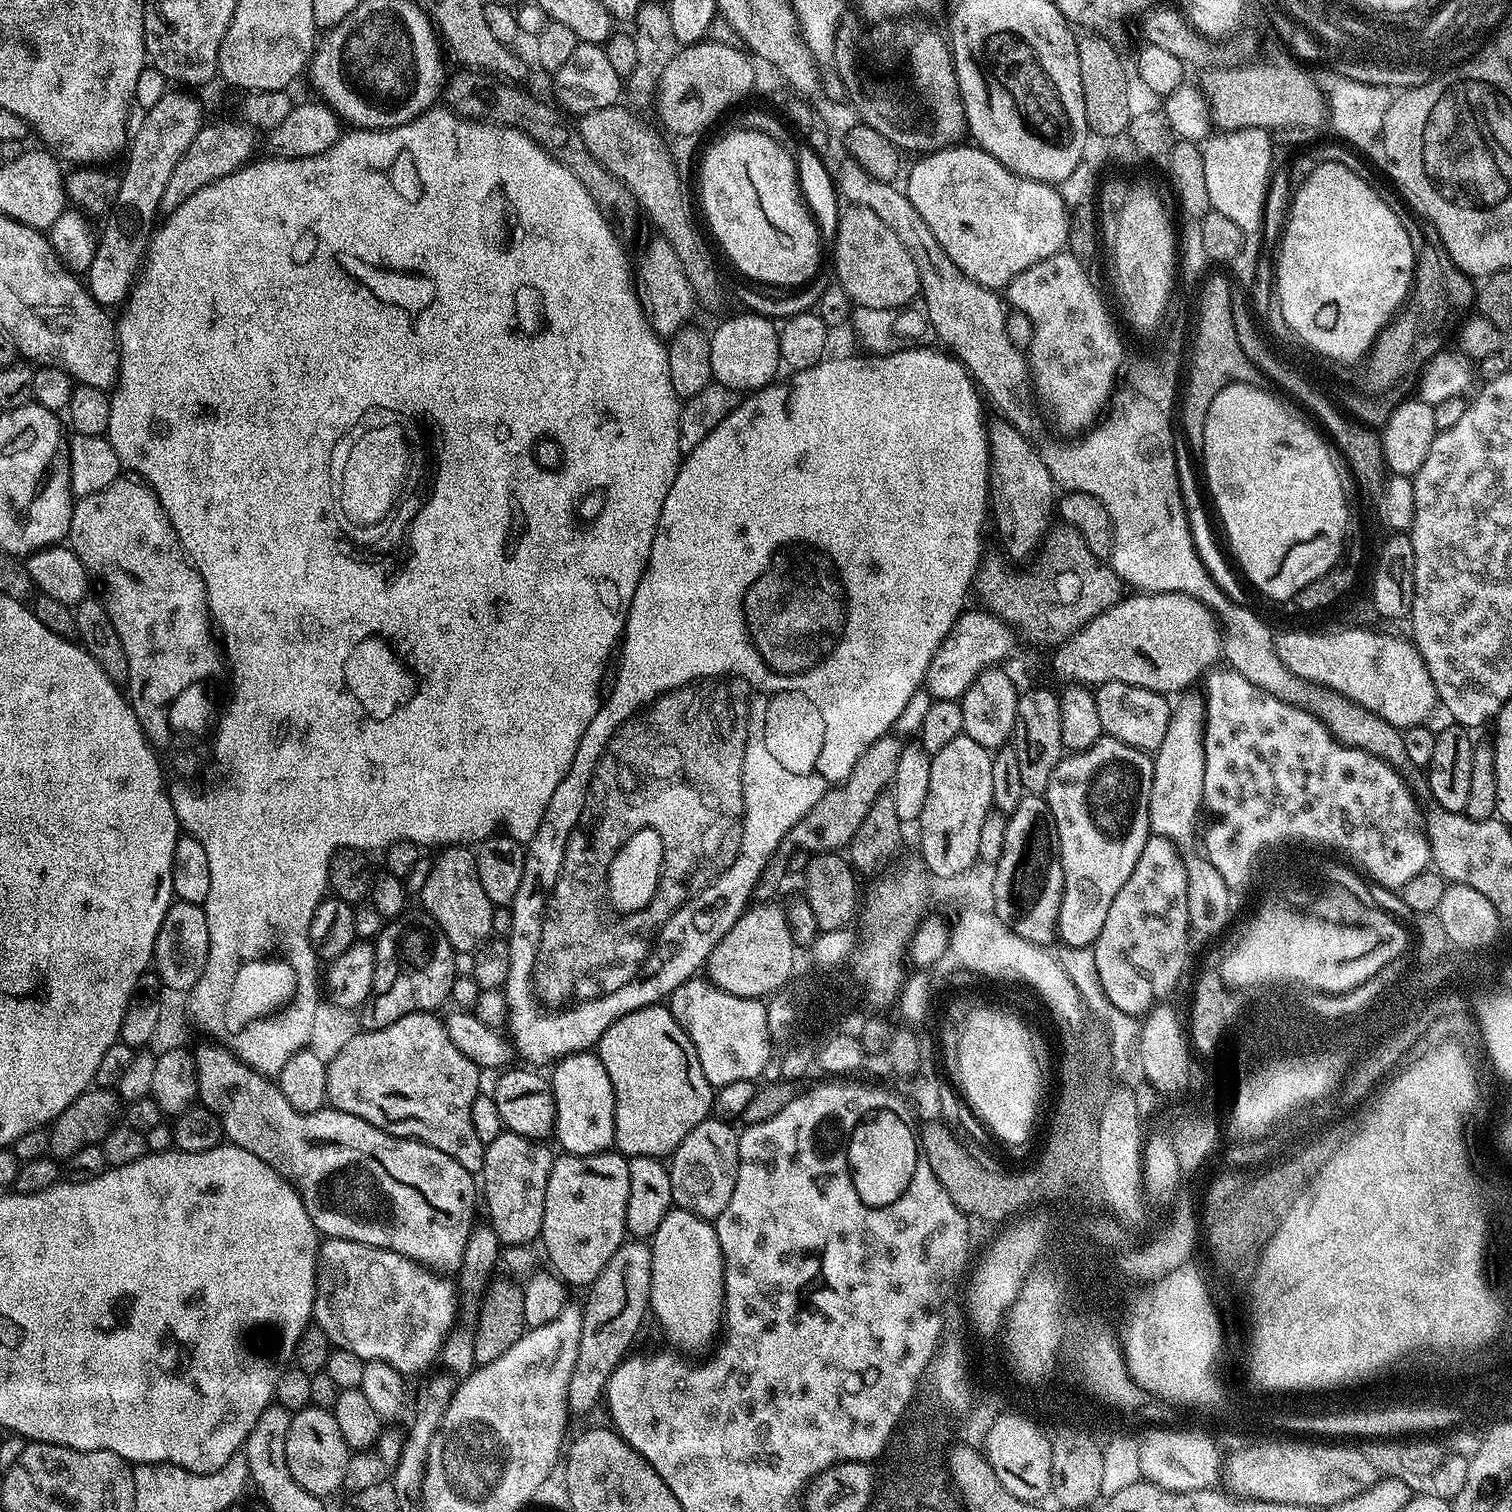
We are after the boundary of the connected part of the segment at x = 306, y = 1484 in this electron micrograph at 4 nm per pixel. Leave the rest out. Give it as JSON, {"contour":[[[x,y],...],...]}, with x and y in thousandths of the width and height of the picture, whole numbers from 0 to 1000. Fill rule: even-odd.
{"contour":[[[204,930],[193,935],[192,946],[189,948],[189,968],[200,985],[212,991],[218,991],[226,986],[231,962],[230,954],[226,951],[226,946],[224,946],[224,940],[219,933]]]}

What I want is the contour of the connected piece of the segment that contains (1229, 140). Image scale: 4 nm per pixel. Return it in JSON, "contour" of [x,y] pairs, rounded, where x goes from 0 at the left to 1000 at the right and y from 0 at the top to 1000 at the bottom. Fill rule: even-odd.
{"contour":[[[819,85],[800,89],[796,93],[798,126],[800,128],[802,140],[811,142],[821,152],[823,157],[833,157],[836,150],[836,134],[839,120],[843,113],[841,108],[843,95],[838,85]],[[805,89],[805,90],[804,90]]]}

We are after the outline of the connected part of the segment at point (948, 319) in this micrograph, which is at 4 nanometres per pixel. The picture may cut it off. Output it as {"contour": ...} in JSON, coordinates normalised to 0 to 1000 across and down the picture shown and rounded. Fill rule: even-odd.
{"contour":[[[559,107],[556,111],[556,116],[554,115],[555,129],[559,133],[561,132],[562,136],[572,138],[576,139],[577,142],[581,142],[581,144],[583,144],[583,147],[586,147],[586,149],[589,149],[589,152],[591,152],[591,155],[594,155],[594,160],[597,160],[597,163],[599,163],[602,171],[604,171],[604,176],[607,179],[607,184],[608,185],[610,202],[614,206],[616,219],[618,222],[620,222],[625,228],[624,229],[640,244],[640,248],[643,249],[646,257],[653,264],[654,262],[656,264],[657,269],[661,272],[659,273],[668,280],[677,282],[677,280],[680,278],[679,265],[680,259],[681,262],[680,252],[681,247],[678,233],[671,229],[668,225],[665,224],[664,216],[665,199],[662,196],[661,199],[659,196],[661,195],[657,191],[651,190],[647,187],[639,184],[639,181],[636,181],[636,179],[634,179],[634,176],[631,176],[631,173],[628,173],[628,168],[626,168],[626,165],[623,165],[623,163],[620,163],[620,157],[618,157],[618,152],[615,152],[615,149],[612,149],[610,142],[607,142],[607,139],[604,139],[604,134],[602,134],[600,126],[595,125],[595,127],[593,124],[592,121],[587,122],[583,119],[575,118],[575,115],[573,115],[573,112],[570,112],[570,110],[563,107]]]}

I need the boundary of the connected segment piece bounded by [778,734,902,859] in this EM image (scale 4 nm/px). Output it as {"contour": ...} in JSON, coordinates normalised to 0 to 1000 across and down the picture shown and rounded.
{"contour":[[[589,485],[576,491],[565,504],[560,515],[546,523],[534,538],[518,553],[515,560],[516,563],[522,568],[526,563],[542,565],[553,563],[560,560],[575,538],[575,533],[589,519],[596,494],[596,490]]]}

